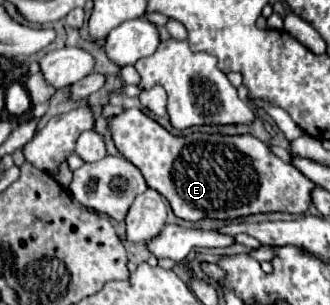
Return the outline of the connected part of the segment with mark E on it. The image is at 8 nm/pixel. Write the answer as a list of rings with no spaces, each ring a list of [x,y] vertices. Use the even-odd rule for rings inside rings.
[[[124,109],[120,115],[108,117],[108,129],[120,155],[142,171],[148,187],[166,197],[174,215],[180,219],[234,219],[268,211],[304,213],[312,203],[310,191],[314,189],[314,183],[294,165],[276,157],[266,143],[252,135],[224,137],[192,133],[188,139],[174,137],[140,109]]]

